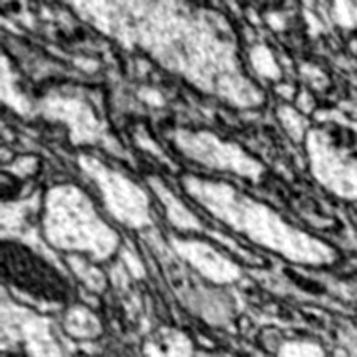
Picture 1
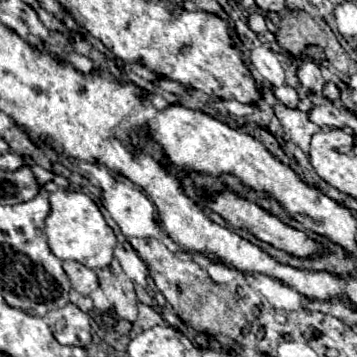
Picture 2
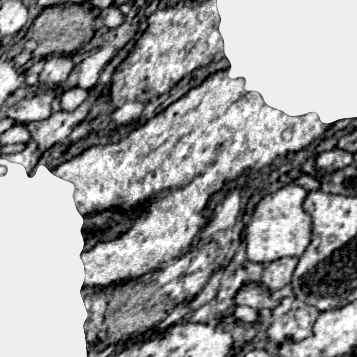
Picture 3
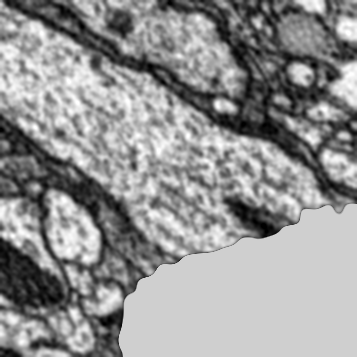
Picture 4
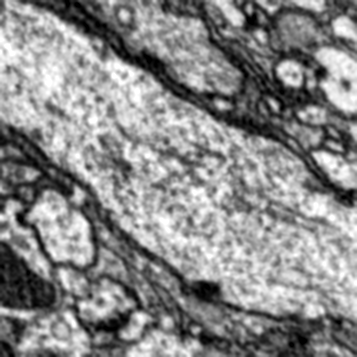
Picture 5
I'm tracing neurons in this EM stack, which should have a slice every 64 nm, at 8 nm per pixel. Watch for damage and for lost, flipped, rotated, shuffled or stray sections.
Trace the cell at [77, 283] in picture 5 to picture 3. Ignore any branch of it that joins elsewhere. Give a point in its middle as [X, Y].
[277, 275]

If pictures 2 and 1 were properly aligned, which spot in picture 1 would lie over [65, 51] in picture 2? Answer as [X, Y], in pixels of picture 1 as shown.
[65, 52]

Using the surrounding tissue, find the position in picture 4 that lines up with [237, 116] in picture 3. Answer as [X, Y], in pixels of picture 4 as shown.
[115, 118]

